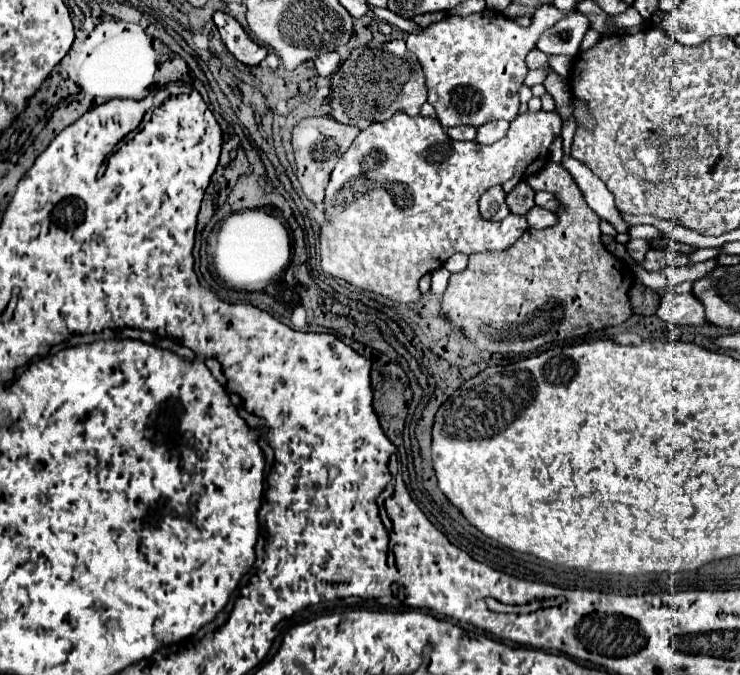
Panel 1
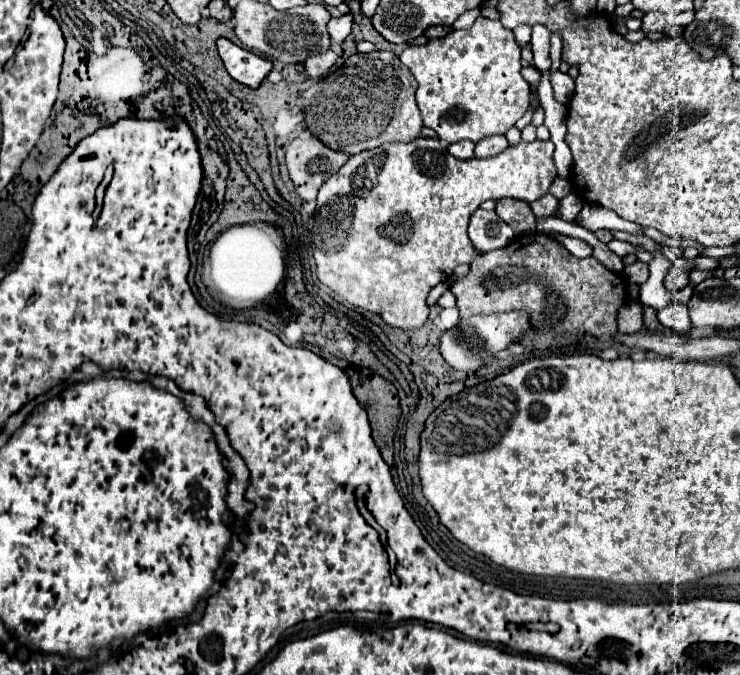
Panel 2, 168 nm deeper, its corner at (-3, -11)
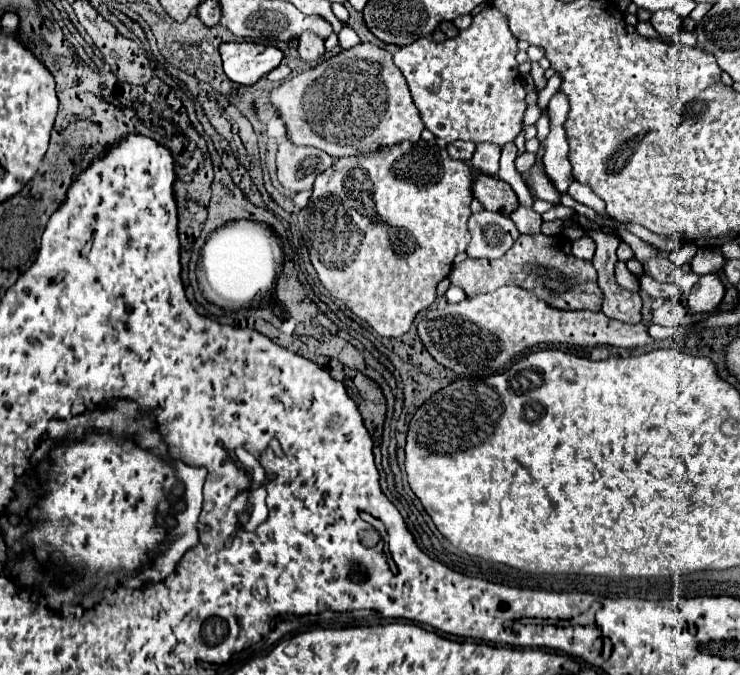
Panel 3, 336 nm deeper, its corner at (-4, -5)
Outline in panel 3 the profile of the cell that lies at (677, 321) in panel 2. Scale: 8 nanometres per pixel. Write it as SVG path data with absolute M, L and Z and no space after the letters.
M666 301L662 307L658 307L652 315L652 323L666 325L666 327L678 327L684 317L684 307L674 301Z

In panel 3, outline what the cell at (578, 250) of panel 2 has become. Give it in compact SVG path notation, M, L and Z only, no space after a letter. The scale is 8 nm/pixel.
M580 237L574 241L574 255L584 260L592 260L596 245L589 237Z

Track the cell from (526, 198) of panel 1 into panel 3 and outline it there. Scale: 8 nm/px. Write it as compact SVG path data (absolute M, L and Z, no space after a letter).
M484 173L478 175L472 191L474 191L474 197L478 197L478 201L484 205L484 209L498 211L506 217L510 217L520 205L514 189L506 181L492 175L484 175Z

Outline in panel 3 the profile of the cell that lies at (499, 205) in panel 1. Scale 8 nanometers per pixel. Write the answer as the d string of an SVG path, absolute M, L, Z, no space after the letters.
M478 211L472 213L468 219L468 231L472 235L472 241L466 249L468 257L486 257L486 259L498 259L502 257L514 241L520 237L520 231L516 229L516 223L502 213L492 211Z

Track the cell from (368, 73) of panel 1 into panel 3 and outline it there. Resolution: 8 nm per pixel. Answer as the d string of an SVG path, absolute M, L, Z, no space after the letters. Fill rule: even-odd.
M370 43L340 51L318 67L292 77L272 91L270 101L286 121L288 135L296 145L318 147L334 159L360 155L406 139L418 141L424 129L406 77L402 77L388 51ZM354 89L358 89L358 97L350 97Z

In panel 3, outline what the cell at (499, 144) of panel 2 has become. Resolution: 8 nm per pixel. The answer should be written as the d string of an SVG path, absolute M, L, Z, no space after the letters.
M482 143L482 145L476 145L476 153L472 155L470 163L476 171L482 171L482 173L488 173L488 175L494 175L498 171L498 163L500 163L500 153L502 149L498 149L498 145L490 145L490 143Z

